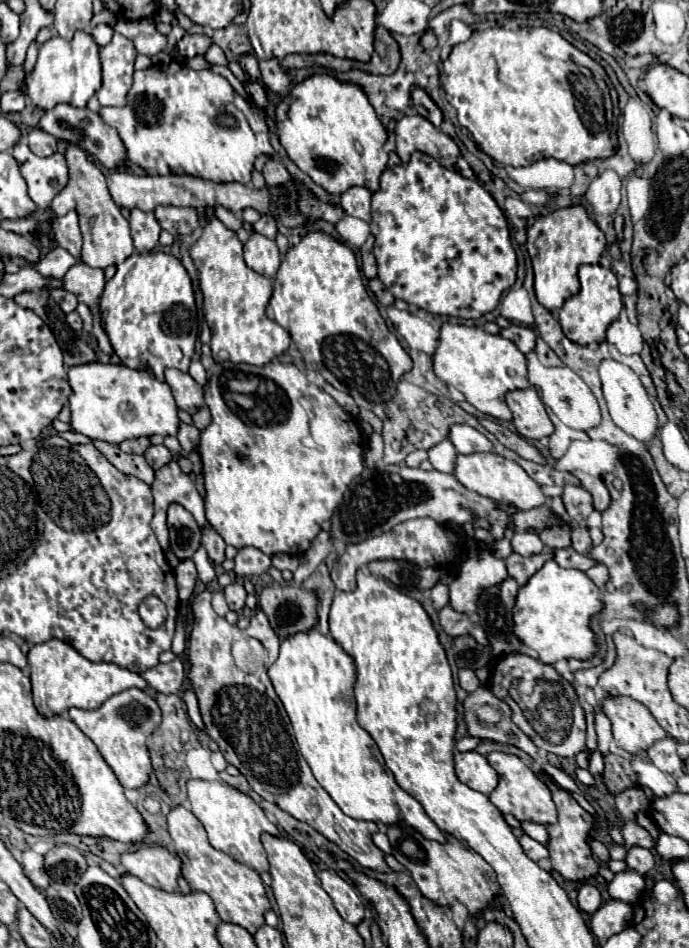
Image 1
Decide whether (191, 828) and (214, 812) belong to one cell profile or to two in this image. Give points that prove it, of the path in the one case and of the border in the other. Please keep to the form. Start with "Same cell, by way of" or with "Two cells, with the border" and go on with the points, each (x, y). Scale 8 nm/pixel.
Two cells, with the border (188, 805), (192, 814), (198, 818), (206, 829), (210, 844), (216, 850), (226, 852), (226, 854), (229, 854), (234, 860), (239, 862)

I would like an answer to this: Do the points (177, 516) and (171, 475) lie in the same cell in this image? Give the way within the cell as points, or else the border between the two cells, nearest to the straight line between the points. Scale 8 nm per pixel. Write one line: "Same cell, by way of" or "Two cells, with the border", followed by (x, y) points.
Two cells, with the border (170, 548), (170, 529), (168, 528), (169, 505), (178, 503), (184, 506), (193, 515), (201, 531), (203, 531)

